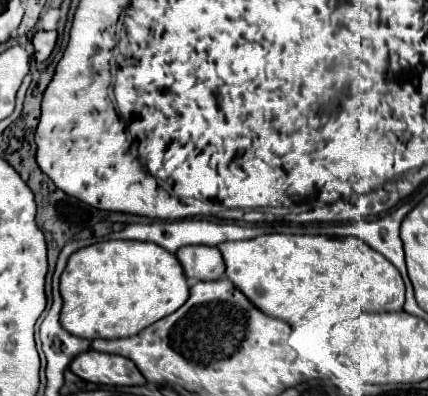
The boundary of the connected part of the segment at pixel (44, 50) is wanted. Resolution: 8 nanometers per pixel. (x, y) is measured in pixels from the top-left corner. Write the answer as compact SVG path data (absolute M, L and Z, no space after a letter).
M36 31L32 37L32 45L34 45L34 59L36 61L44 61L48 59L48 55L52 53L56 43L56 31Z

